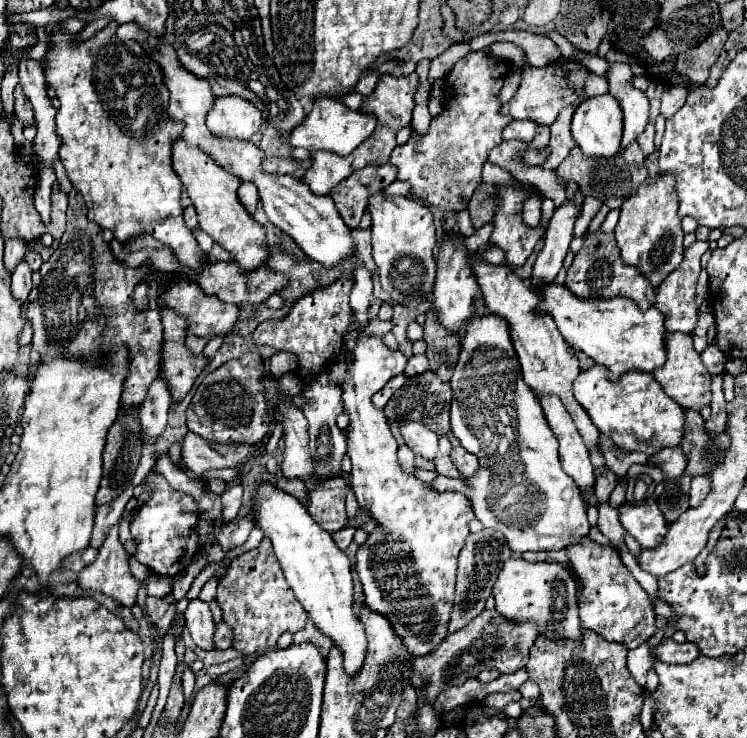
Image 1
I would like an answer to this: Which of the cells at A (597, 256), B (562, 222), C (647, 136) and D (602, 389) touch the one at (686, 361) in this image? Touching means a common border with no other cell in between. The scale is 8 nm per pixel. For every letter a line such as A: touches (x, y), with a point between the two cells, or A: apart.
A: apart
B: apart
C: apart
D: touches (665, 391)

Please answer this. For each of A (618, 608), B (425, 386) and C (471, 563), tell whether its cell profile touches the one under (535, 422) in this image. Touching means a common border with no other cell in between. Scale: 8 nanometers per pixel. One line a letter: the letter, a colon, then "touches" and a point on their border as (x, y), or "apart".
A: touches (576, 542)
B: touches (450, 406)
C: touches (502, 537)

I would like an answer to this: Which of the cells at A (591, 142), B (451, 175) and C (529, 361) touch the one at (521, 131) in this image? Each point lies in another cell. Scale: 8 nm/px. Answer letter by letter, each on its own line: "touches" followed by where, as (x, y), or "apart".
A: apart
B: touches (503, 129)
C: apart

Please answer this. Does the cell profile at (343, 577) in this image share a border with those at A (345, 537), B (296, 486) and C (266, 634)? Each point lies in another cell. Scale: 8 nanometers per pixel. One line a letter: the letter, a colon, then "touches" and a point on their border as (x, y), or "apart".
A: touches (336, 544)
B: touches (290, 493)
C: touches (285, 577)

